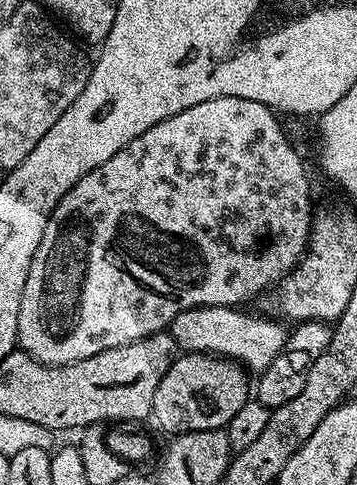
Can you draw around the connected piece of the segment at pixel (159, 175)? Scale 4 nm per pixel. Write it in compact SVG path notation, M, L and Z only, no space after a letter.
M237 97L210 99L206 103L198 103L198 107L190 107L186 111L182 111L178 115L174 115L154 127L150 127L150 131L142 131L142 135L138 135L138 139L126 143L126 147L122 147L122 151L118 151L118 155L106 159L106 163L102 163L100 169L90 171L85 177L78 179L78 183L74 183L74 187L70 187L70 191L60 200L58 207L50 215L50 219L46 223L46 231L42 231L42 243L38 243L38 251L34 251L32 256L30 271L26 275L26 287L22 291L22 303L18 311L18 335L16 340L19 348L31 355L35 361L41 361L43 365L78 363L82 359L90 359L90 355L98 355L102 351L110 351L110 347L122 347L126 343L134 343L143 337L149 337L167 330L174 318L182 311L190 311L200 305L243 306L242 303L247 297L256 297L263 289L269 288L268 290L271 290L281 277L291 273L300 264L301 257L308 252L308 236L312 230L314 210L312 210L312 189L308 186L308 173L304 170L304 161L300 158L299 151L292 146L291 139L284 134L284 129L280 126L279 120L281 121L281 118L273 110L267 109L262 103L254 103L254 99L238 99Z

